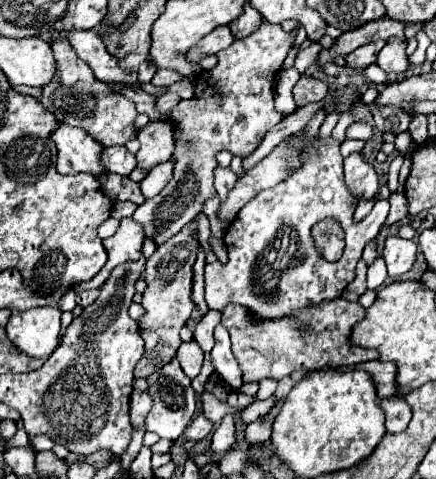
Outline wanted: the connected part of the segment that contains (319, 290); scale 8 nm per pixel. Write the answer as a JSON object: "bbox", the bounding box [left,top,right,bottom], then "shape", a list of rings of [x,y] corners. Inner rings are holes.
{"bbox":[204,111,388,321],"shape":[[[318,111],[306,127],[296,133],[292,139],[304,139],[306,147],[302,153],[302,165],[294,169],[292,175],[288,175],[282,183],[278,183],[274,189],[266,189],[258,193],[252,201],[248,201],[236,215],[236,219],[228,225],[224,233],[224,243],[228,247],[228,261],[222,265],[220,261],[216,263],[206,263],[204,267],[204,277],[206,277],[206,303],[208,309],[218,309],[222,311],[228,303],[242,305],[250,309],[250,315],[256,321],[268,321],[268,319],[278,319],[278,317],[288,317],[292,311],[306,309],[306,307],[316,307],[322,301],[334,301],[342,297],[344,289],[354,281],[356,277],[356,263],[362,259],[362,249],[364,245],[378,235],[380,227],[384,225],[388,215],[388,200],[376,199],[376,205],[364,221],[354,221],[353,214],[356,208],[354,197],[346,187],[343,173],[343,157],[340,155],[340,141],[334,137],[320,139],[318,131],[320,125],[326,119],[326,111]],[[326,217],[336,217],[344,229],[345,249],[344,255],[336,263],[328,263],[320,251],[313,245],[310,229],[314,223],[326,219]],[[292,245],[292,255],[286,259],[286,251]]]}

